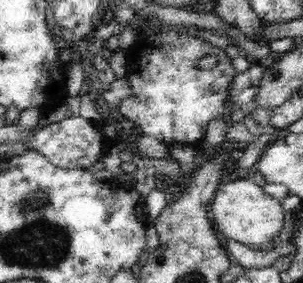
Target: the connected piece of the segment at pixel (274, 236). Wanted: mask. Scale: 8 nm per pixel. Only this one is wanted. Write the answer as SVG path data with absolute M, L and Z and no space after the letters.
M238 178L221 186L211 203L211 215L215 221L214 227L223 239L239 241L255 250L268 242L277 241L285 223L285 210L281 202L268 196L261 186L249 178Z

